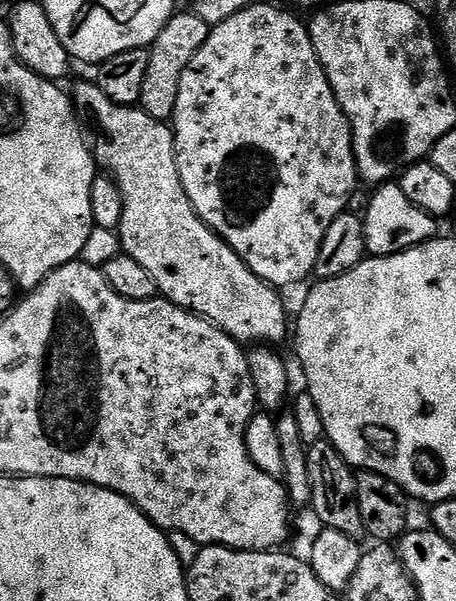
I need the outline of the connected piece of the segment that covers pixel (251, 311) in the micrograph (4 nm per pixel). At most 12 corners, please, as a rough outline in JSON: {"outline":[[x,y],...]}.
{"outline":[[71,89],[123,199],[122,250],[238,343],[290,332],[274,286],[201,222],[166,122]]}

